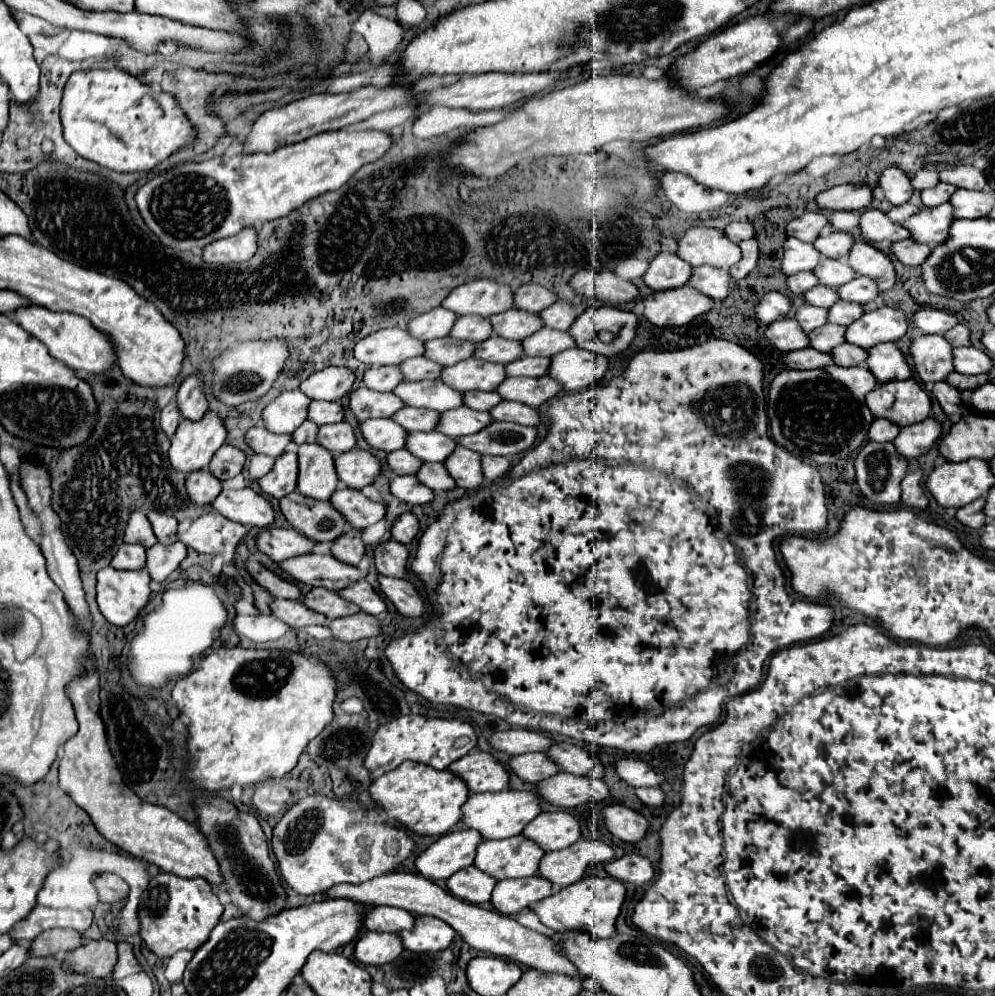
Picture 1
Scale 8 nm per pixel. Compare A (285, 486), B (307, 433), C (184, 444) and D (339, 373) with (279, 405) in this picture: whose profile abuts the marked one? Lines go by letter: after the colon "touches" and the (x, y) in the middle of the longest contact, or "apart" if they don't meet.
A: apart
B: touches (299, 426)
C: apart
D: touches (305, 393)

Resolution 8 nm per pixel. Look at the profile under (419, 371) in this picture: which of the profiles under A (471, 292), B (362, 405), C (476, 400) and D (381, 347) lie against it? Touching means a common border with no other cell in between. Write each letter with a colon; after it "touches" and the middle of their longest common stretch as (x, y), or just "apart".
A: apart
B: apart
C: apart
D: touches (411, 358)

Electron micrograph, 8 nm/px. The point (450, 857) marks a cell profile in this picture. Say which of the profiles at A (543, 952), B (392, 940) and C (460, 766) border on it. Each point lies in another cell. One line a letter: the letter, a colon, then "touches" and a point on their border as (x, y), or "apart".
A: touches (425, 877)
B: apart
C: apart

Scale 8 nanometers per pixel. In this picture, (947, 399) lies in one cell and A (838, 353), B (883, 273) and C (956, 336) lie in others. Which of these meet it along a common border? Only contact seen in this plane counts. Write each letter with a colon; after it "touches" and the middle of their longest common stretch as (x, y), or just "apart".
A: apart
B: apart
C: apart

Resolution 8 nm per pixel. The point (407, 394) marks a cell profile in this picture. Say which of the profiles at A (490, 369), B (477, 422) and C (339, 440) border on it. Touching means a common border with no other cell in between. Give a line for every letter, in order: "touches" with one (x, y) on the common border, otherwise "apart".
A: touches (451, 386)
B: touches (452, 408)
C: apart

